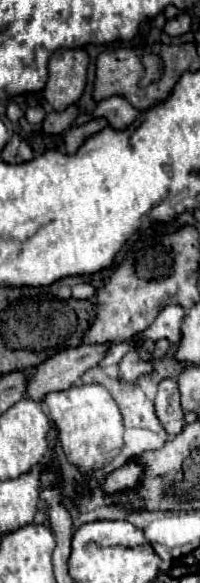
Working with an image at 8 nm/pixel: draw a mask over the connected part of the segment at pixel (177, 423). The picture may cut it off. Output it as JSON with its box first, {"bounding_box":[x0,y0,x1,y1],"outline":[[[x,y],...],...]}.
{"bounding_box":[158,379,184,437],"outline":[[[162,379],[158,385],[158,419],[170,437],[184,427],[184,411],[180,407],[180,391],[174,379]]]}

